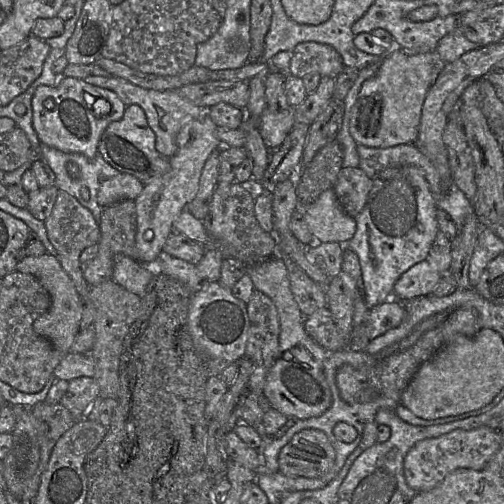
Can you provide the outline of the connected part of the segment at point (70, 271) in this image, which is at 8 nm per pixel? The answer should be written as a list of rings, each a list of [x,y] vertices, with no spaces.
[[[58,187],[58,189],[57,199],[51,214],[45,221],[48,240],[55,248],[61,266],[73,281],[81,299],[86,300],[90,286],[83,276],[80,255],[85,248],[99,243],[101,238],[100,225],[89,209],[62,188]]]

